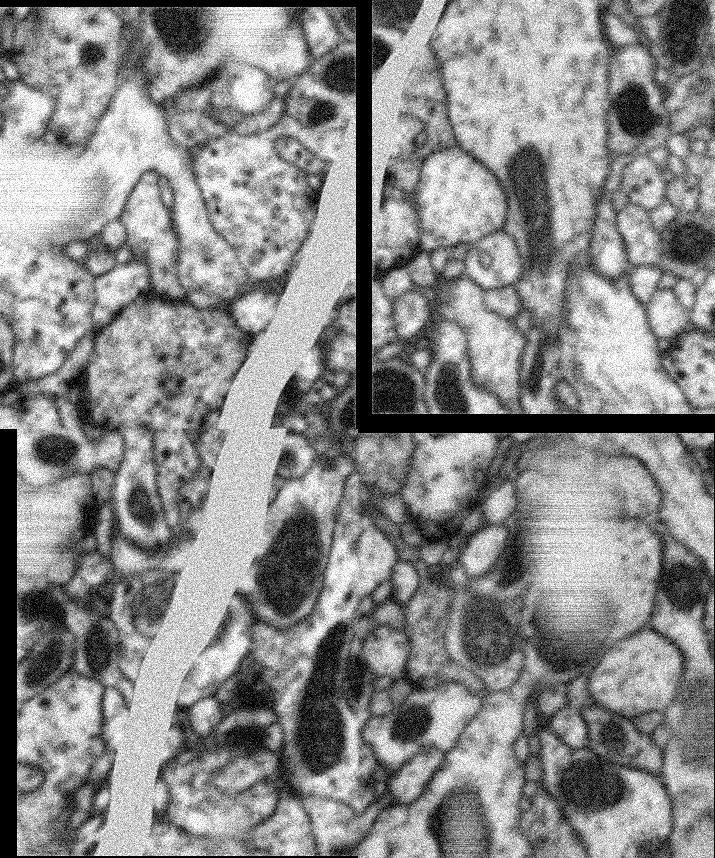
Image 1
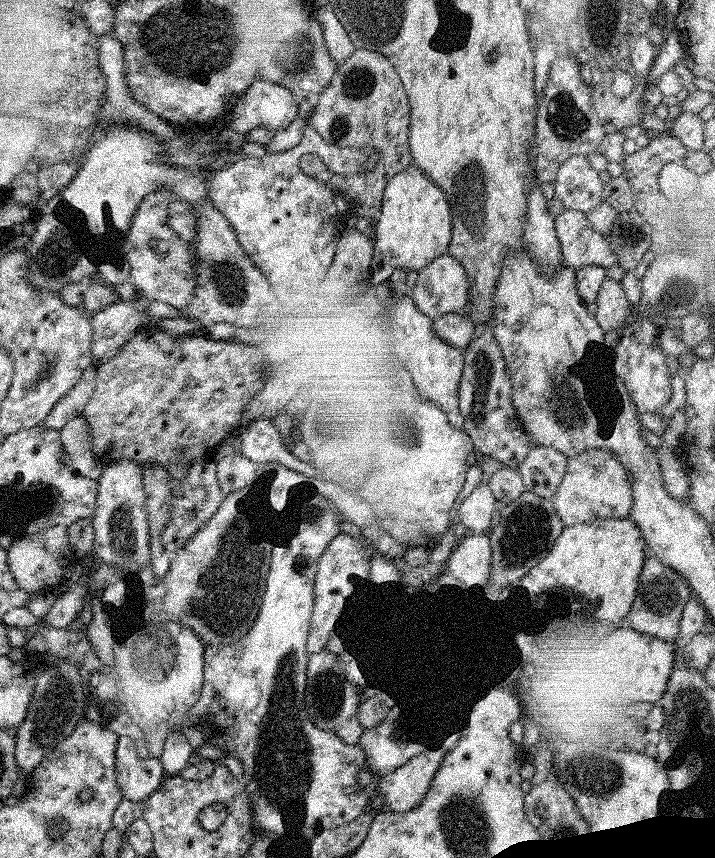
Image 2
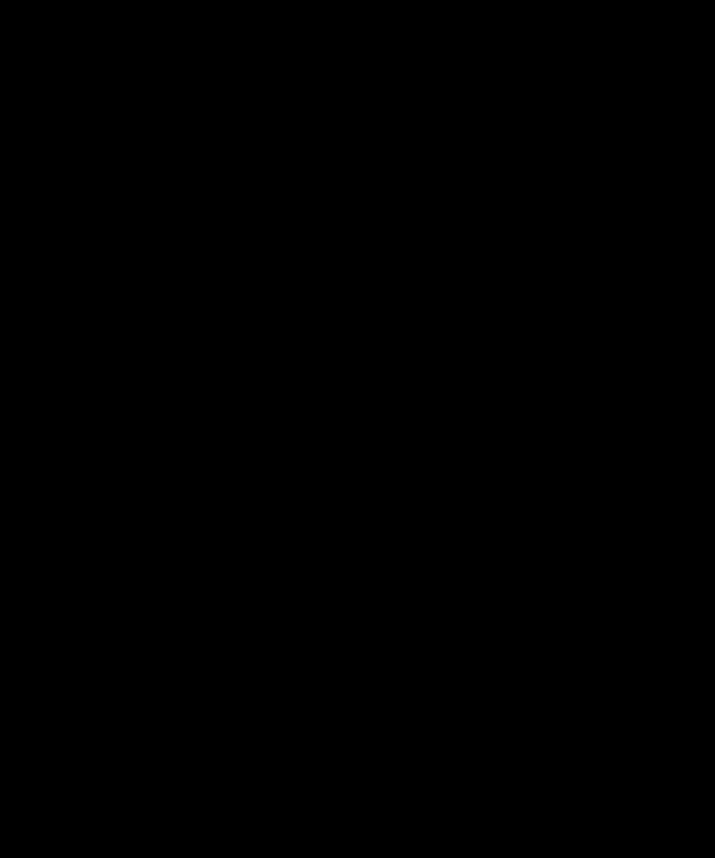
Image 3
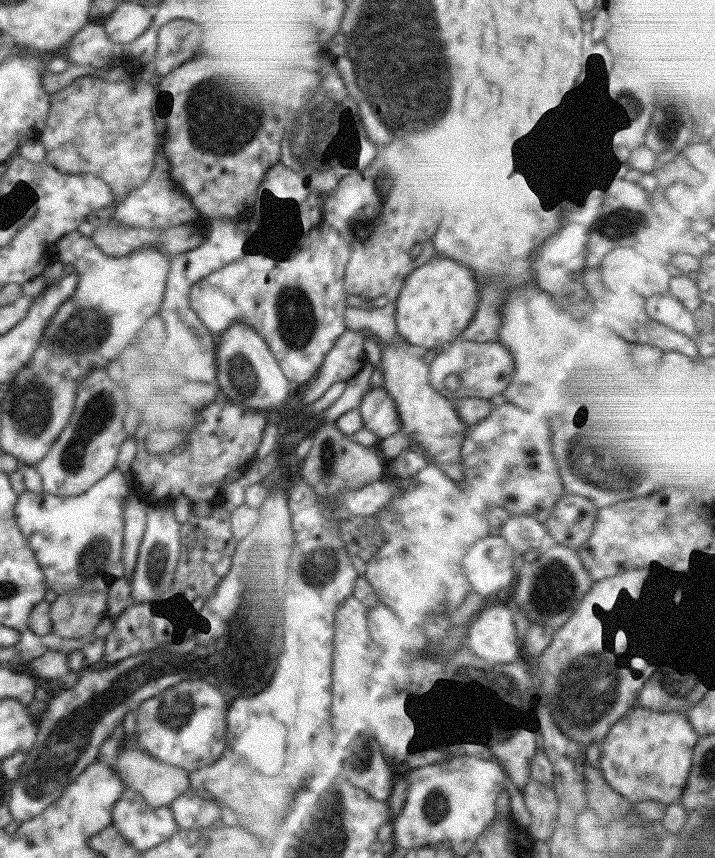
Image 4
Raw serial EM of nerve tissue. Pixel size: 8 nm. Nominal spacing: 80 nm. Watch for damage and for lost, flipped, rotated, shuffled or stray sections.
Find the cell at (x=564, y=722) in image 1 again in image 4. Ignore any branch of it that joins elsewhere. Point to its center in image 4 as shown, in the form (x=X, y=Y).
(x=592, y=835)

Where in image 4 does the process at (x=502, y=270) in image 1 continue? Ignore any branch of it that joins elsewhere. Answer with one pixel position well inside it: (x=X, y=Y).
(x=485, y=369)

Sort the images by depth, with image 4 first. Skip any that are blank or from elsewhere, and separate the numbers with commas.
4, 2, 1

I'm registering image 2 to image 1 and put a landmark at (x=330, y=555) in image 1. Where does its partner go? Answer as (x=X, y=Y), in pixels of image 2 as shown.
(x=272, y=577)

